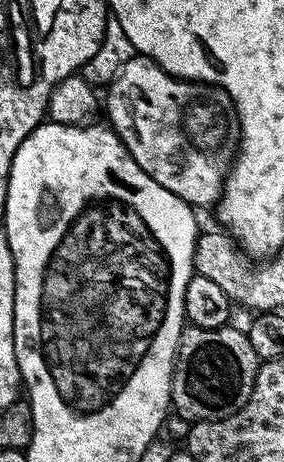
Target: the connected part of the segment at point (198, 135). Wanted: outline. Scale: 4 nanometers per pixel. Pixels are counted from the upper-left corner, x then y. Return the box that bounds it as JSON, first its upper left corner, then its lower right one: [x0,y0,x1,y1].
[105,54,240,205]

